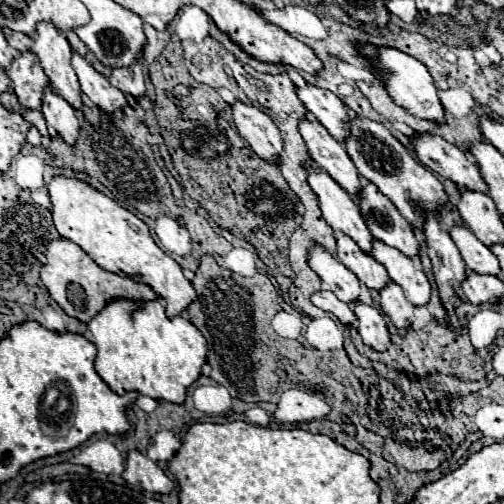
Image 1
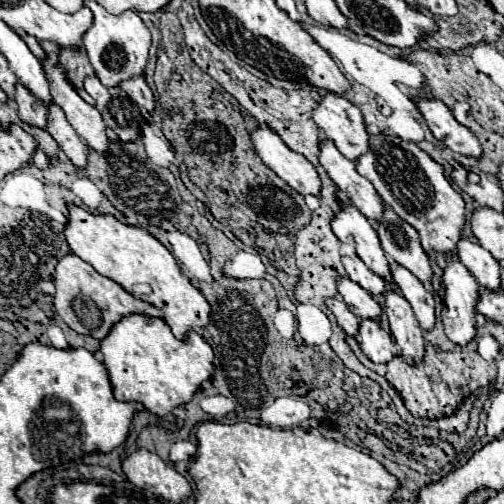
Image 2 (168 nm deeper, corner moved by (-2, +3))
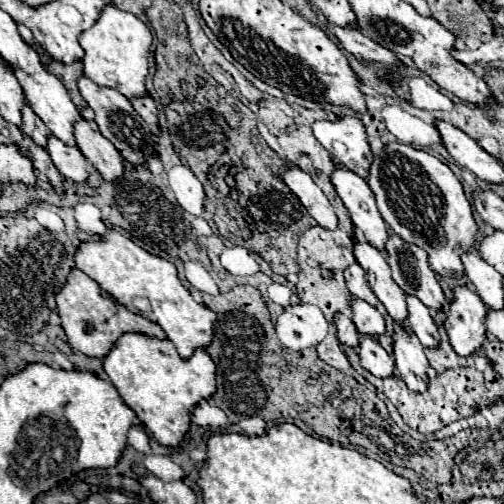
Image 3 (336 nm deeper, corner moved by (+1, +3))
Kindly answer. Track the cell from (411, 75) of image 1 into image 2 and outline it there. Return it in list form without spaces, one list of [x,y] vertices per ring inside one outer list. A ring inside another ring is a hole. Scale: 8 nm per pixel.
[[[414,97],[414,103],[418,111],[422,113],[426,125],[430,127],[432,135],[446,147],[450,147],[456,153],[468,155],[468,157],[480,157],[482,149],[478,139],[470,129],[460,125],[452,111],[436,97]]]

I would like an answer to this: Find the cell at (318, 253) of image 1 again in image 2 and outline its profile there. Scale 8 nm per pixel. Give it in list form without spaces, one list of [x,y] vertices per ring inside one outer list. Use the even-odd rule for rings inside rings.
[[[340,277],[336,281],[338,285],[338,293],[342,295],[342,299],[346,301],[346,305],[350,307],[350,311],[356,315],[356,317],[368,317],[368,319],[378,319],[382,309],[380,305],[372,299],[372,295],[362,289],[356,281],[352,281],[350,277]]]

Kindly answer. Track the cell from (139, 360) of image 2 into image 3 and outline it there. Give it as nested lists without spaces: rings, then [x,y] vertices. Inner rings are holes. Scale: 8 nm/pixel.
[[[123,335],[107,359],[103,359],[103,369],[145,429],[165,447],[177,447],[183,441],[191,427],[191,409],[201,399],[209,399],[215,393],[215,363],[207,351],[199,349],[185,361],[167,339],[159,341],[147,335]]]

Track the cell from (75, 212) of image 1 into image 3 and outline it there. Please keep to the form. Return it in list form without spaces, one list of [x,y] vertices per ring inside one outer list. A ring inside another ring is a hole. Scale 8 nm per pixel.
[[[109,229],[101,241],[79,245],[77,255],[75,255],[75,265],[93,281],[97,281],[101,289],[109,297],[113,297],[117,303],[121,303],[133,313],[147,317],[149,321],[155,321],[165,331],[167,339],[177,347],[183,359],[189,359],[195,349],[209,347],[213,339],[215,313],[207,309],[205,305],[199,305],[191,297],[191,293],[179,281],[175,265],[169,263],[167,259],[149,255],[131,239],[123,237],[115,229]],[[137,299],[147,299],[149,309],[137,309],[135,307]]]

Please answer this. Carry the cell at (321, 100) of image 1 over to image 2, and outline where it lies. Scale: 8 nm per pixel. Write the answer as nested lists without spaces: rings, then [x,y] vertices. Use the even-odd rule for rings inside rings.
[[[336,93],[322,95],[312,117],[324,135],[336,143],[340,153],[356,161],[368,151],[368,133],[360,109]]]

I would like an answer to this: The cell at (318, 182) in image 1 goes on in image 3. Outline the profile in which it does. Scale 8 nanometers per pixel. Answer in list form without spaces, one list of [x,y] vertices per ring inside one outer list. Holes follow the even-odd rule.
[[[365,241],[355,243],[355,257],[357,257],[357,263],[365,271],[369,287],[373,289],[377,299],[385,305],[391,319],[395,323],[403,323],[409,315],[405,295],[403,295],[403,291],[399,291],[399,285],[393,281],[391,269],[389,269],[385,257]]]

